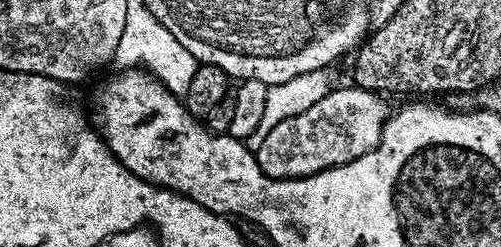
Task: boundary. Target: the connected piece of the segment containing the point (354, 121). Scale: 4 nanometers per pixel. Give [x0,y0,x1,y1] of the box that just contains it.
[256,85,387,179]

